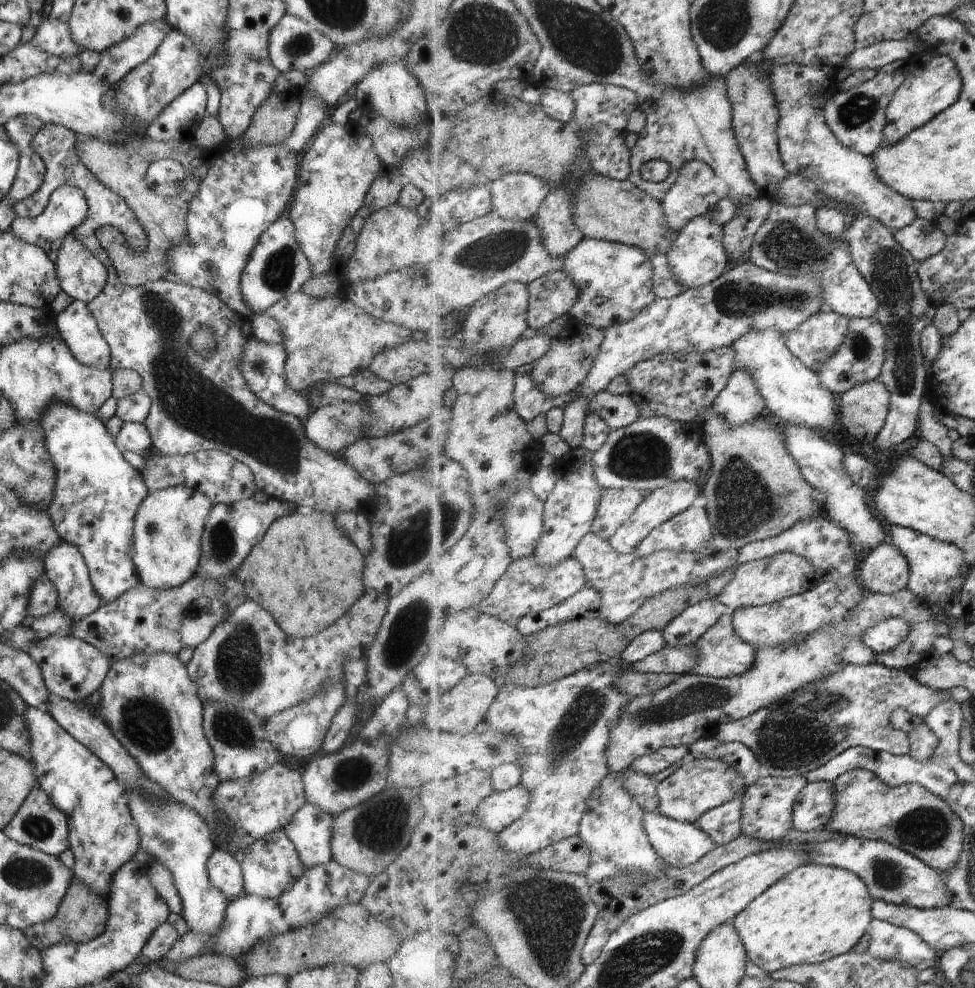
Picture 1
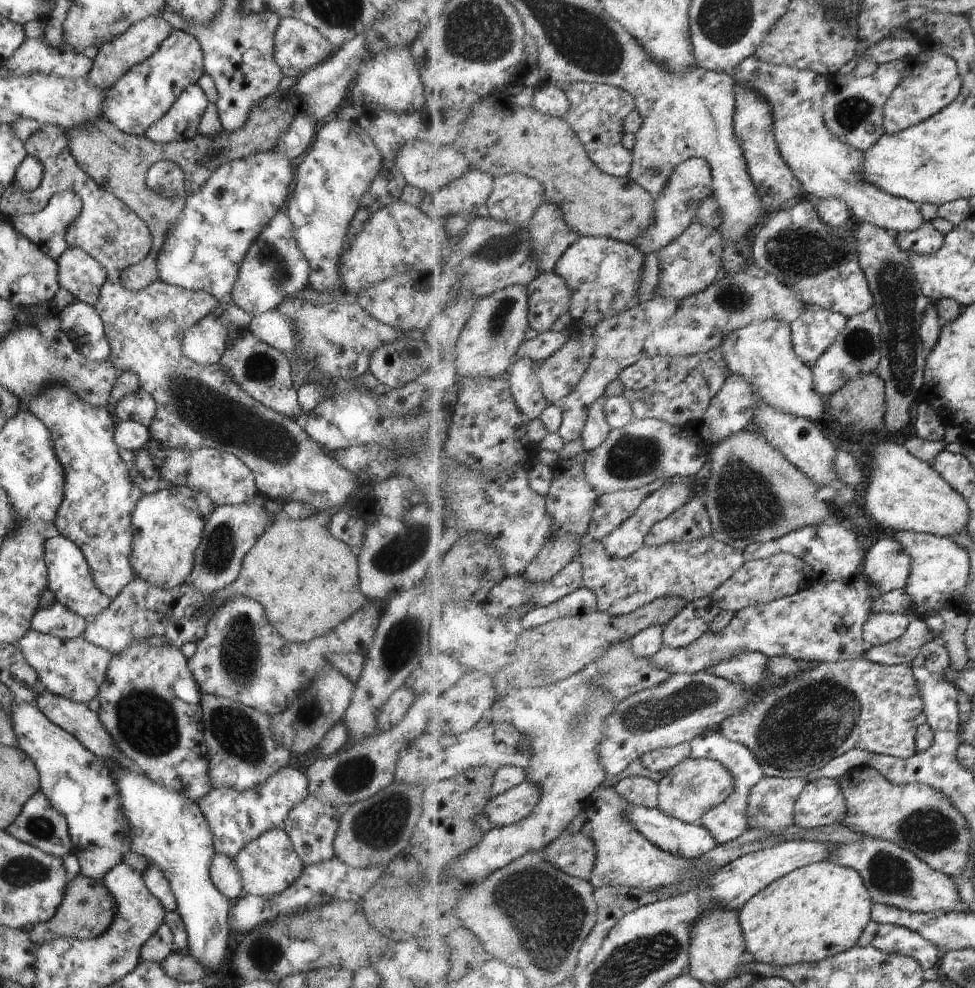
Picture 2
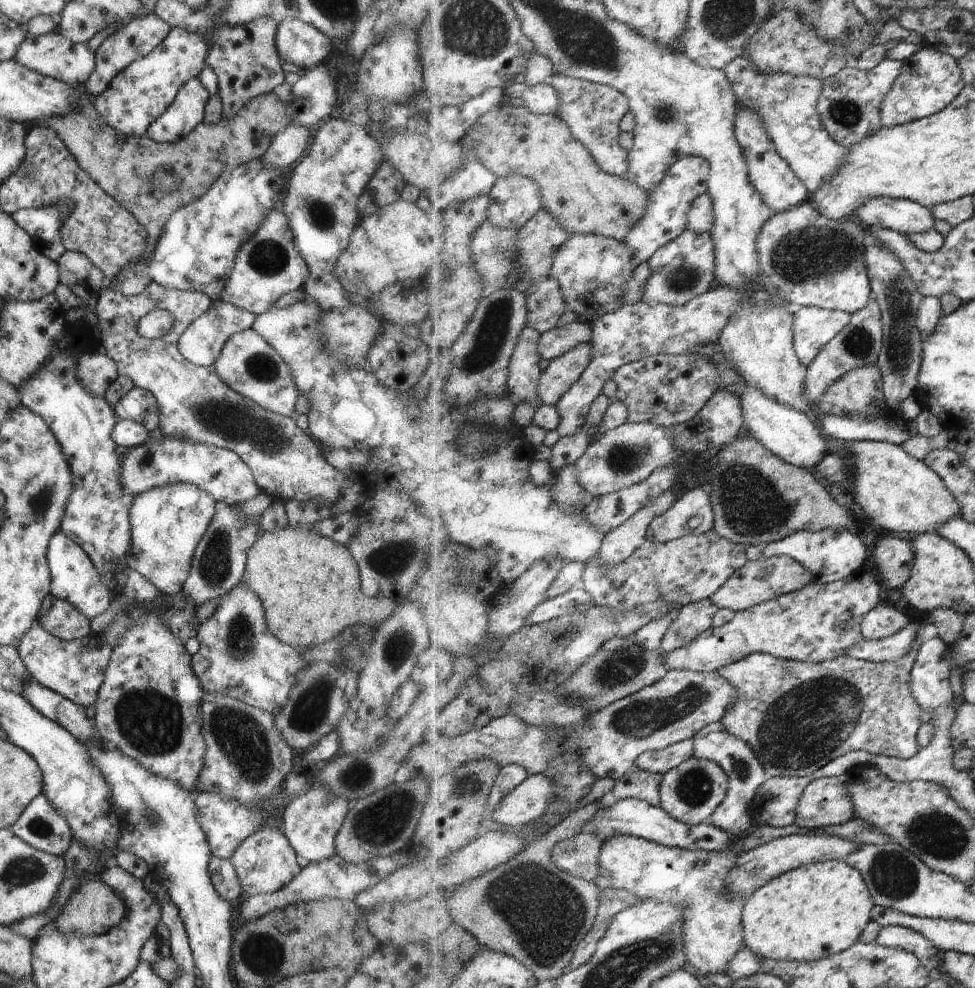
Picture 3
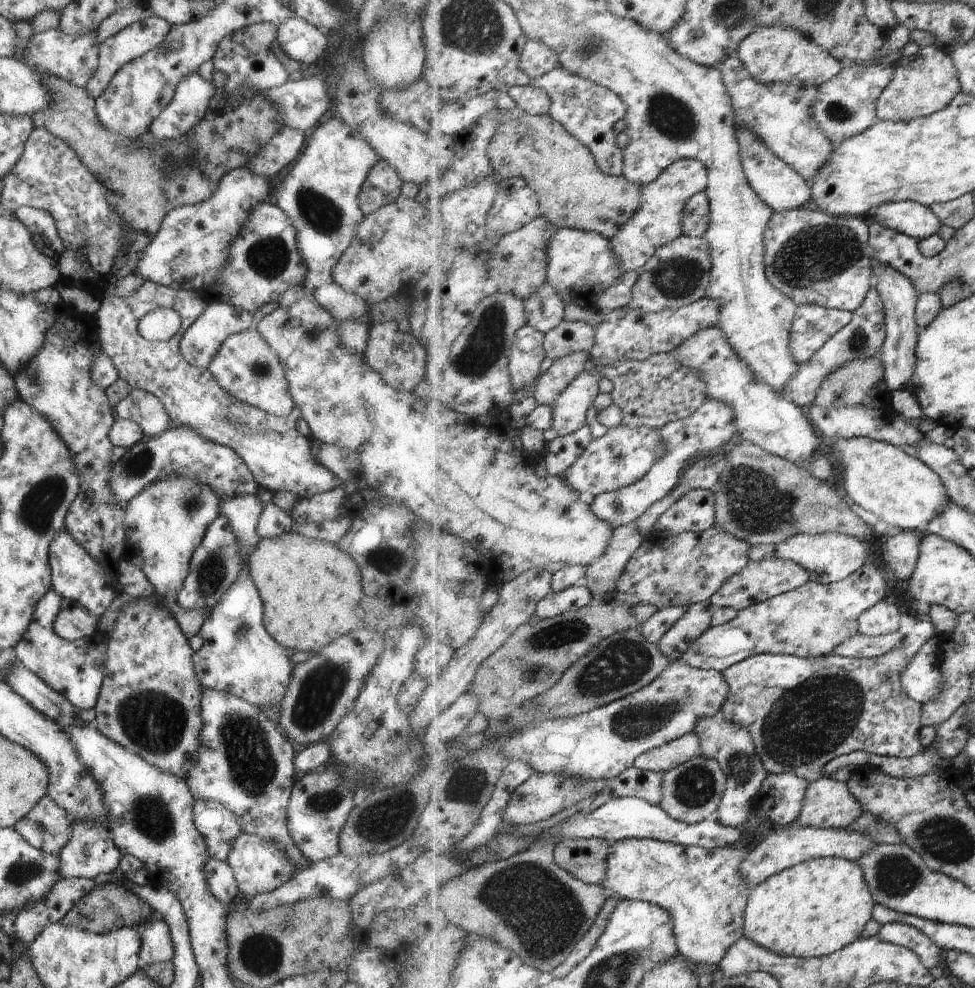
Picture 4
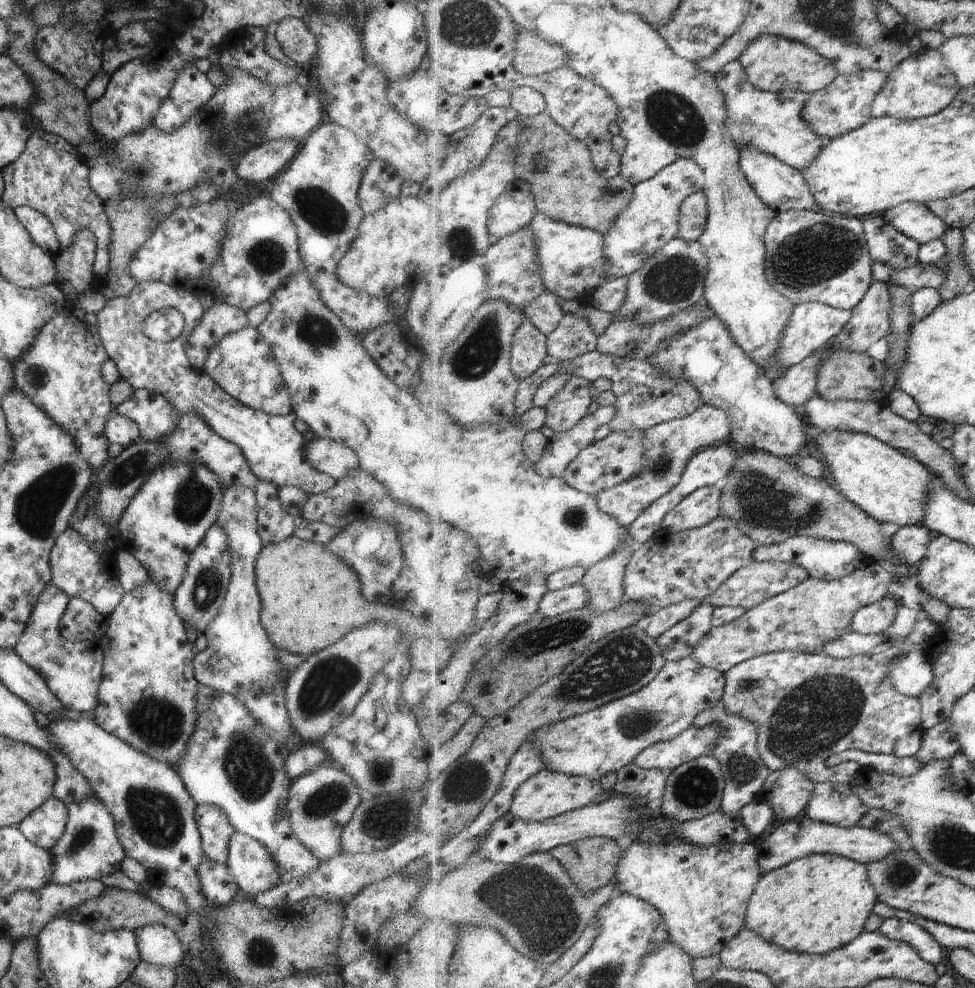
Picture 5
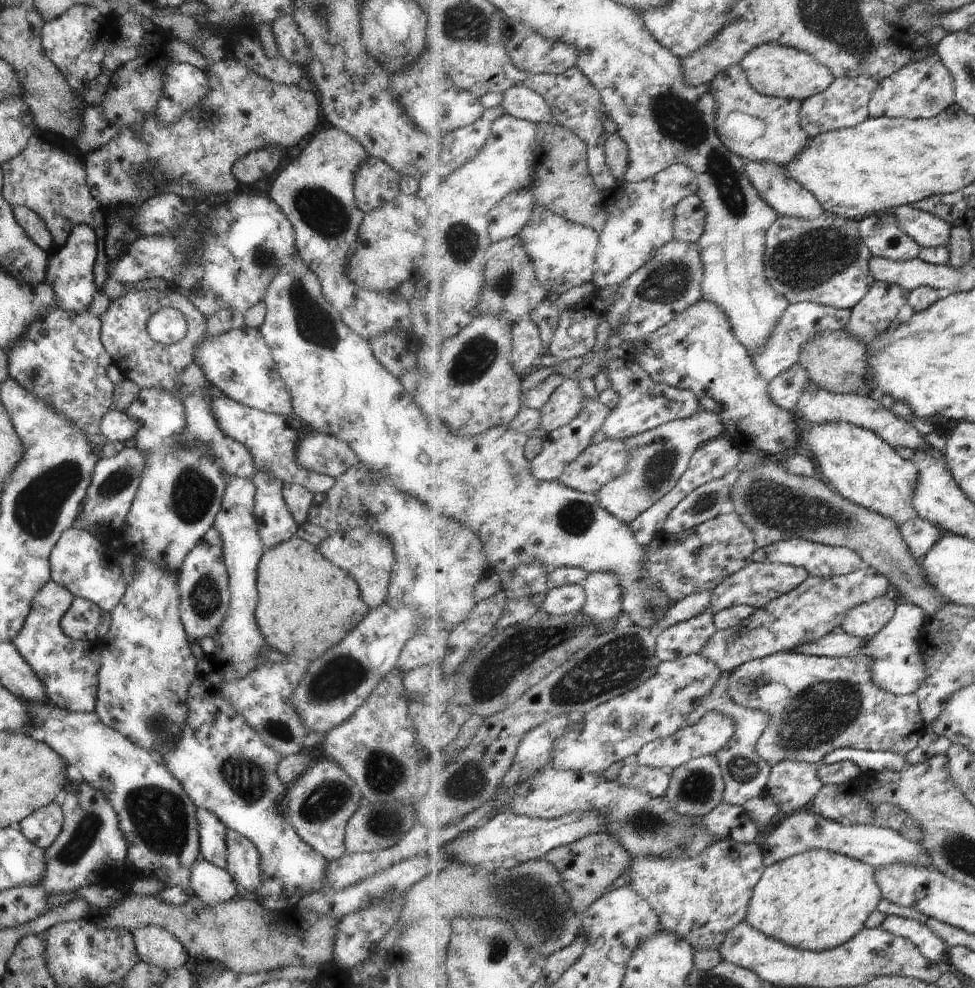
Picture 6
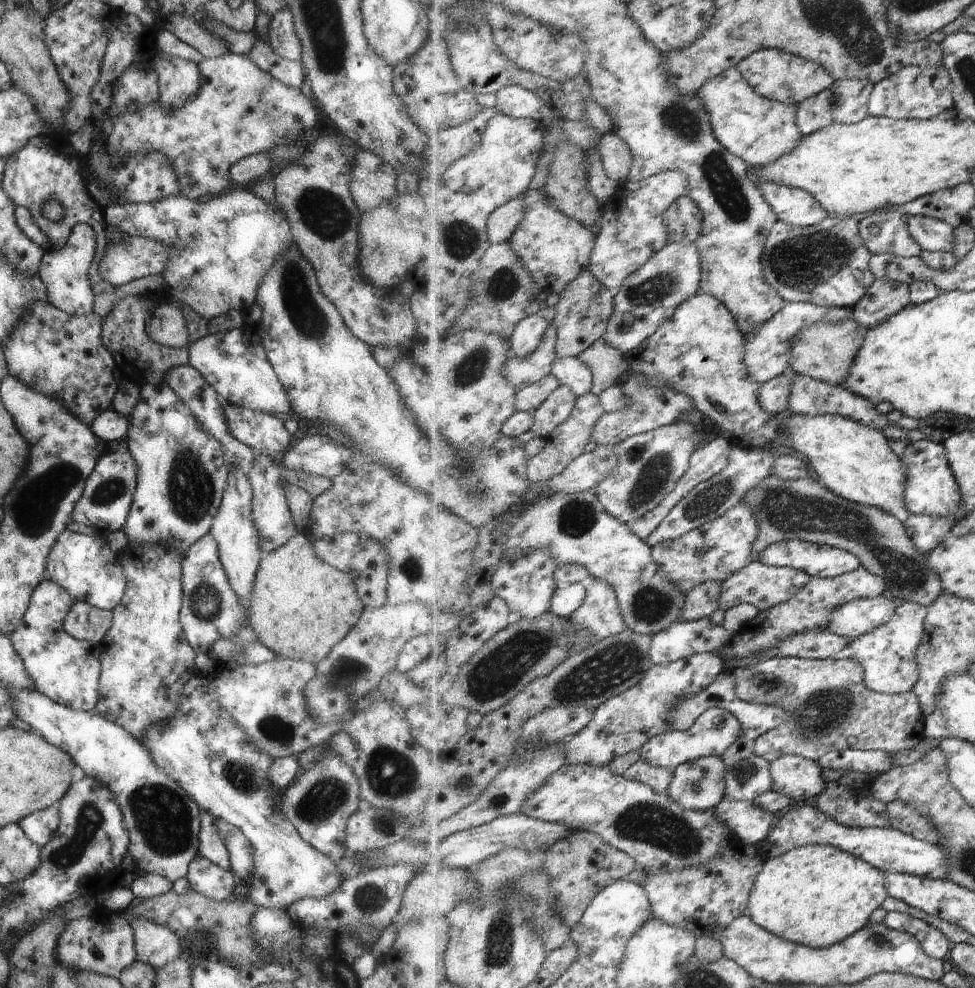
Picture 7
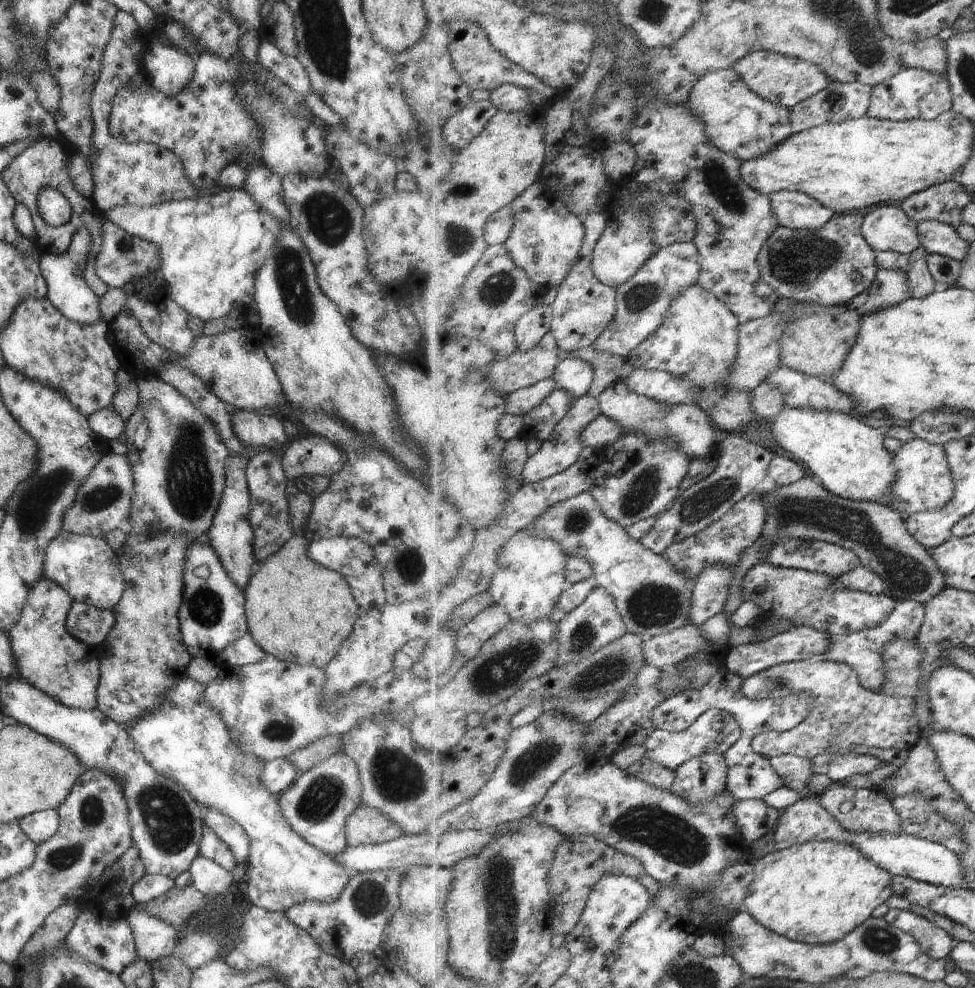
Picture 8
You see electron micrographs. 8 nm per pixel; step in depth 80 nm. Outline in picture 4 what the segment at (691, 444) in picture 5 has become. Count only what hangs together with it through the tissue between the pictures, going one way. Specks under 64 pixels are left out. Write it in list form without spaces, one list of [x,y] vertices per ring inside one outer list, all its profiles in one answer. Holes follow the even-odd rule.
[[[708,398],[689,418],[673,421],[660,429],[661,436],[668,446],[666,454],[654,463],[640,481],[591,499],[591,506],[597,518],[612,524],[614,529],[635,523],[648,508],[664,499],[681,482],[681,474],[685,466],[691,463],[691,458],[695,458],[699,452],[721,448],[737,432],[736,410],[733,405],[727,401]]]

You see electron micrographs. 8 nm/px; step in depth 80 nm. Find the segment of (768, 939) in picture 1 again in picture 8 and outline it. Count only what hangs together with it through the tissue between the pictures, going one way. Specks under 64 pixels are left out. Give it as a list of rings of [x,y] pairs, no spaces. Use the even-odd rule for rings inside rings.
[[[811,841],[755,859],[756,879],[745,904],[762,925],[810,945],[836,943],[892,898],[893,875],[843,841]]]

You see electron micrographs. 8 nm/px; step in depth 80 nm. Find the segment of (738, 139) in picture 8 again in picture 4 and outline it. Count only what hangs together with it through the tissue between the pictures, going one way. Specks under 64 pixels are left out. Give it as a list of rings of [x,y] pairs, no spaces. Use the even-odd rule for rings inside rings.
[[[737,55],[716,66],[722,72],[732,98],[737,129],[753,131],[778,157],[792,165],[809,184],[812,184],[836,150],[836,146],[825,136],[813,116],[820,87],[805,81],[765,84],[749,72],[748,66]]]

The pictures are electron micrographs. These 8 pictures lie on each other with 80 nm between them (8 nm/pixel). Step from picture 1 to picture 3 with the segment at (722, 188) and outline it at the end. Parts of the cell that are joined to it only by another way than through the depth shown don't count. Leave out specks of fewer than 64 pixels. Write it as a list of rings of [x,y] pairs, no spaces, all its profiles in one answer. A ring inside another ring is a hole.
[[[703,157],[681,158],[669,168],[655,191],[649,193],[647,215],[635,226],[635,229],[629,231],[624,241],[634,253],[638,264],[648,262],[661,248],[686,232],[693,200],[709,192],[710,172],[710,164]]]

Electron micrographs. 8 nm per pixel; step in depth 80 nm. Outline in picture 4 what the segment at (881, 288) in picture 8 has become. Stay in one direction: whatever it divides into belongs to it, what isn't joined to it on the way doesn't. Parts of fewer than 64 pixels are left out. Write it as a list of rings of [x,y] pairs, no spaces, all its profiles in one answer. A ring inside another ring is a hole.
[[[873,287],[865,302],[853,313],[854,317],[843,330],[840,330],[823,348],[814,354],[806,365],[800,365],[801,370],[796,378],[786,388],[786,398],[801,406],[814,404],[819,389],[825,379],[848,362],[870,359],[879,352],[886,339],[886,308],[879,291]]]

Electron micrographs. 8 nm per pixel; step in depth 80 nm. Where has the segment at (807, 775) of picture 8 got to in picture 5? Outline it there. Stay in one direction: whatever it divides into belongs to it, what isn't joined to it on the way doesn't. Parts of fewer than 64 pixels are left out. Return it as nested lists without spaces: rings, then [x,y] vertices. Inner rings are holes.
[[[793,767],[772,771],[757,800],[769,803],[779,820],[790,821],[805,815],[815,785],[804,772]]]

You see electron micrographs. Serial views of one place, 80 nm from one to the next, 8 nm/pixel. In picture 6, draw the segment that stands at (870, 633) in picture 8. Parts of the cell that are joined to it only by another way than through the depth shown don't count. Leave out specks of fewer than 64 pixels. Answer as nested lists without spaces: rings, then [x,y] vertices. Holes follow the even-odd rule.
[[[905,602],[896,607],[896,615],[891,622],[866,643],[872,648],[868,657],[872,658],[872,669],[876,683],[887,692],[896,695],[916,694],[922,682],[925,682],[928,666],[922,659],[921,645],[923,643],[922,630],[929,619],[926,612],[915,603]],[[875,658],[875,664],[873,664]]]

